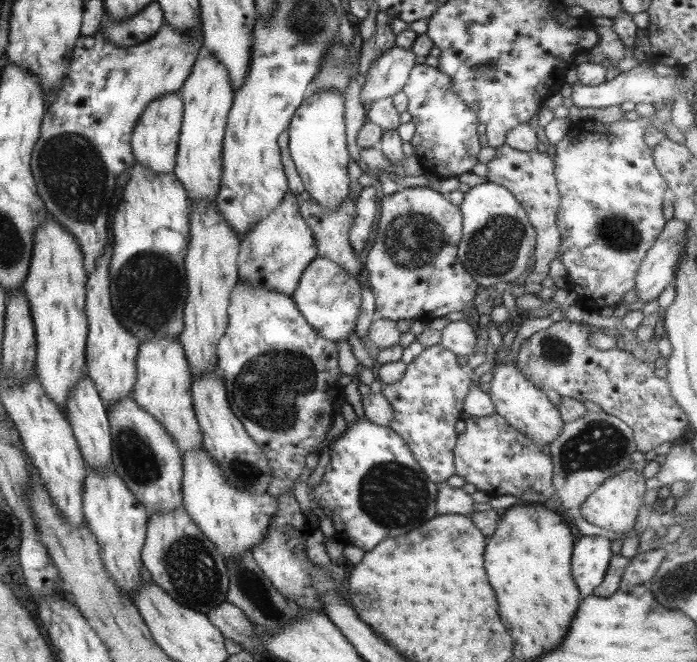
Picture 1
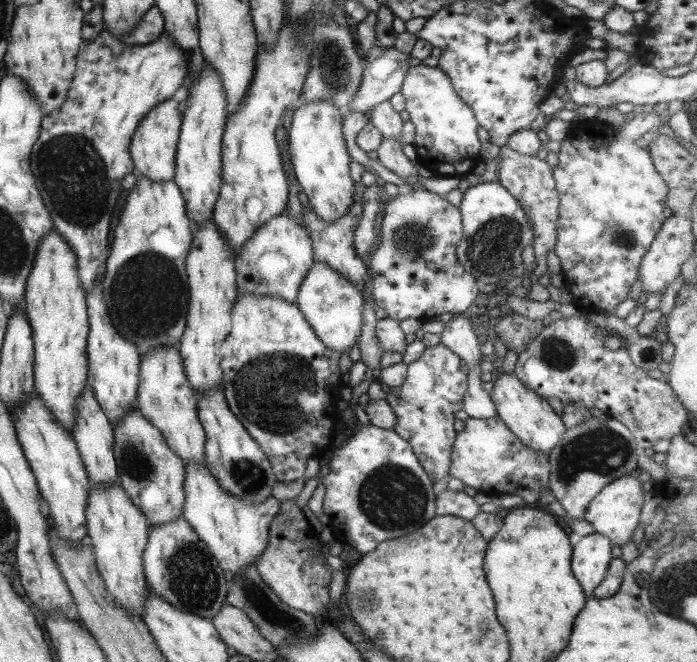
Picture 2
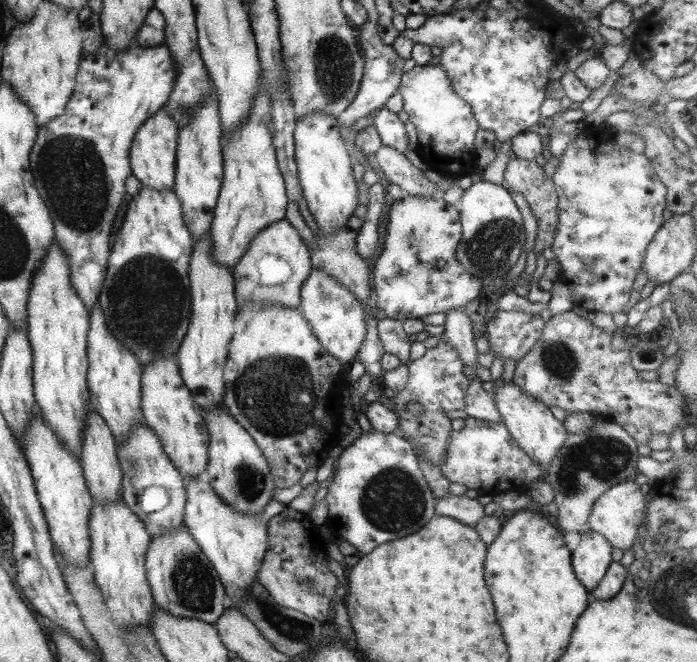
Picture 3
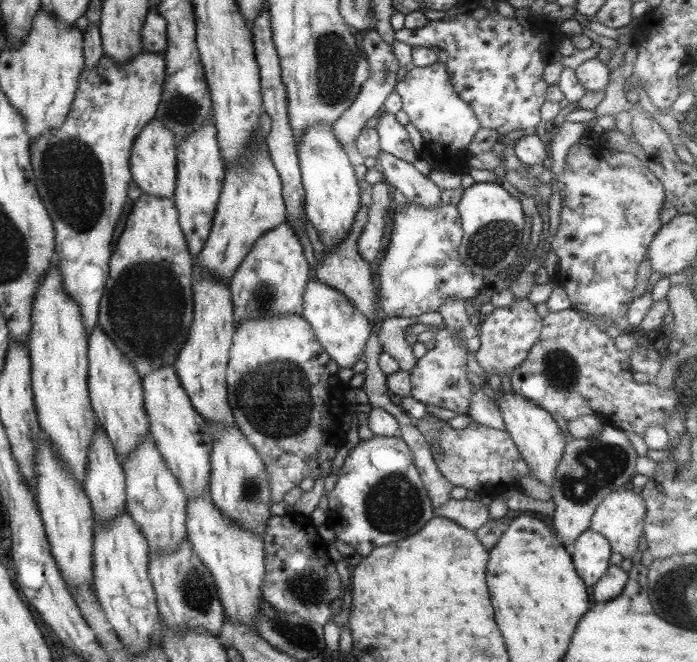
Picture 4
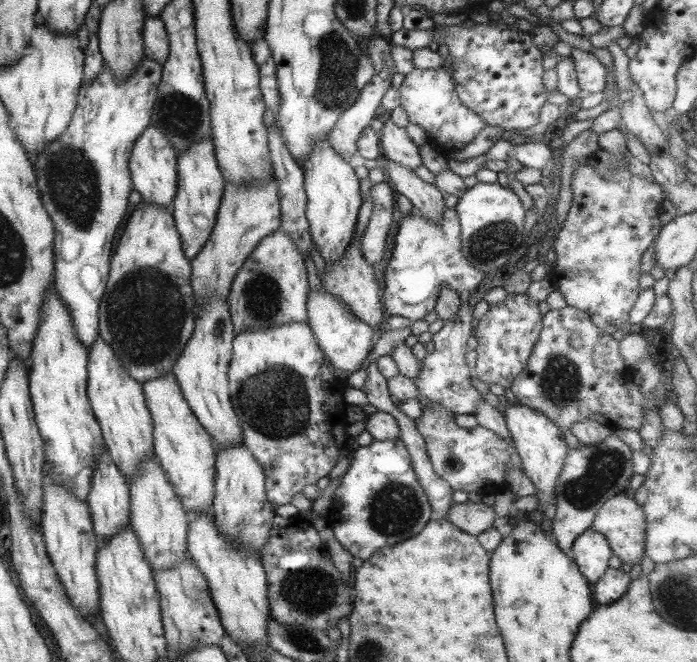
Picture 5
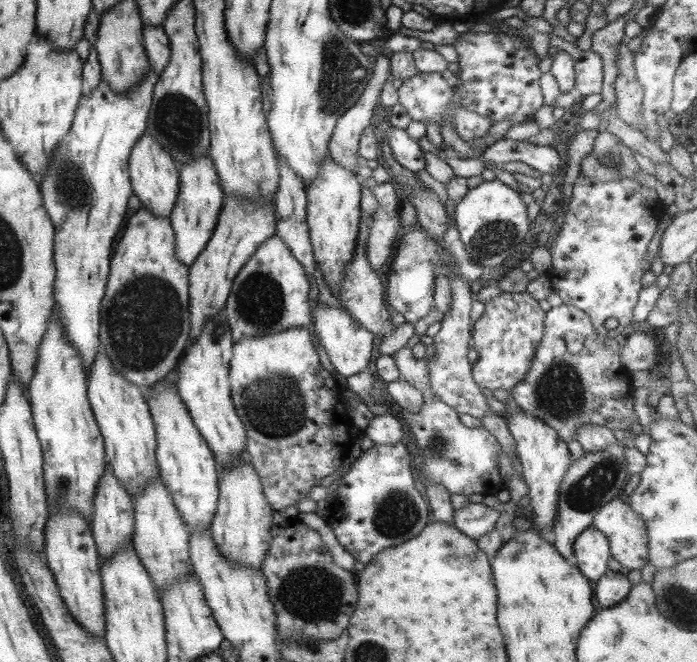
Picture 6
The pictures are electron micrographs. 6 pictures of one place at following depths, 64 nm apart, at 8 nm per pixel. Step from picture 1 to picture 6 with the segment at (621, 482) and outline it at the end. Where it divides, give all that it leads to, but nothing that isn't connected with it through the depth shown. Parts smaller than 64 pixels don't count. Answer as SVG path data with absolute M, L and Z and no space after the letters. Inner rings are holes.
M615 498L606 502L593 515L591 520L593 528L599 530L603 536L608 540L608 547L610 555L628 570L641 570L647 560L647 543L648 536L646 528L641 517L637 513L633 513L631 505L626 502L625 498Z

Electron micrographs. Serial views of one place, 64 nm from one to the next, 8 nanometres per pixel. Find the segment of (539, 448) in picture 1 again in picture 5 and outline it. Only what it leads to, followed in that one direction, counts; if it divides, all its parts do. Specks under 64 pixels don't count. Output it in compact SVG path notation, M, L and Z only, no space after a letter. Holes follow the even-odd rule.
M429 401L429 407L422 407L421 415L413 418L415 429L423 437L425 454L431 461L433 471L445 479L453 490L476 492L481 496L510 491L505 480L505 470L520 468L519 455L514 447L485 427L459 427L454 417L455 414L447 408Z

